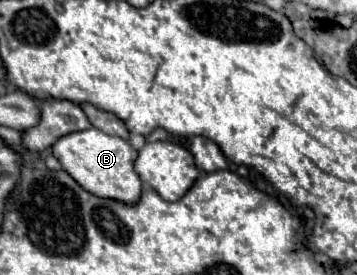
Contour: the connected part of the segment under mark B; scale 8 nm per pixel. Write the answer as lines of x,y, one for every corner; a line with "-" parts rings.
96,127
70,133
52,145
54,157
62,163
64,171
86,191
102,199
114,199
126,205
136,205
142,195
142,181
134,171
138,151
118,135
108,135

